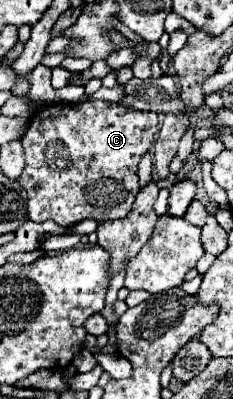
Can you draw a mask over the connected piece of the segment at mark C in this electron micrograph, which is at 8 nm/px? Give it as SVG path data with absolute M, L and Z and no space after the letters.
M89 100L83 104L57 102L39 108L31 118L25 136L21 138L25 148L25 170L17 180L29 196L29 220L53 220L61 226L73 226L87 218L97 222L125 218L133 208L135 196L139 192L137 164L141 156L149 152L157 132L159 120L155 112L129 110L105 100Z

